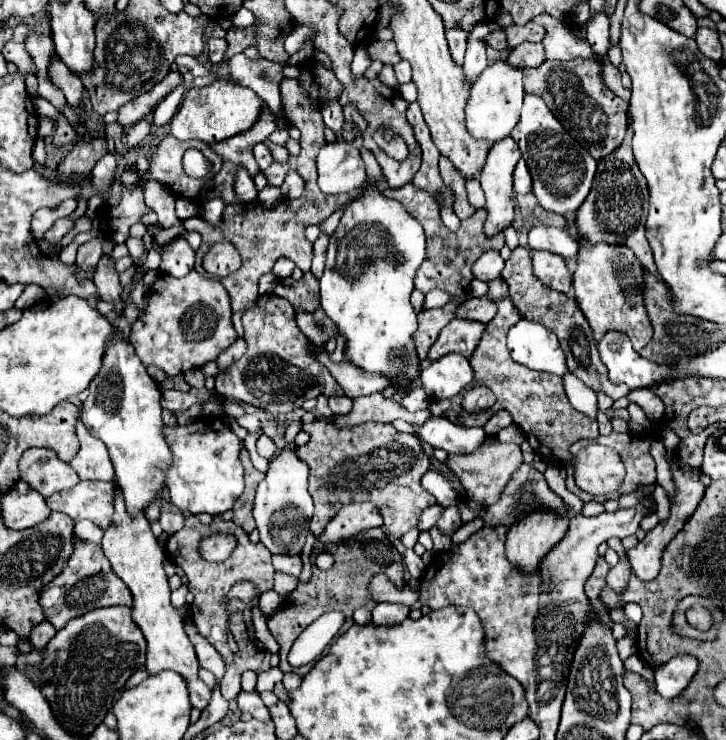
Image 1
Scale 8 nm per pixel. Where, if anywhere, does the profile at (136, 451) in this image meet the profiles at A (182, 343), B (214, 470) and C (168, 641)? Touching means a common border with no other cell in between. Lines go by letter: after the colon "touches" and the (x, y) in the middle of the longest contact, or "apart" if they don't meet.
A: touches (137, 354)
B: touches (171, 454)
C: touches (125, 506)

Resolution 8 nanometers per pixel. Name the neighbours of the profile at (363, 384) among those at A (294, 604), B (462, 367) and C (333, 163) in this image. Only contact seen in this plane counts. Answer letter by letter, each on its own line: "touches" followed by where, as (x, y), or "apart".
A: apart
B: apart
C: apart

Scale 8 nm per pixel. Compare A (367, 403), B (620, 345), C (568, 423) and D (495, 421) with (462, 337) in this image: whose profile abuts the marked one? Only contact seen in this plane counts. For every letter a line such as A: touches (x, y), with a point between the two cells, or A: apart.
A: apart
B: apart
C: touches (479, 341)
D: apart

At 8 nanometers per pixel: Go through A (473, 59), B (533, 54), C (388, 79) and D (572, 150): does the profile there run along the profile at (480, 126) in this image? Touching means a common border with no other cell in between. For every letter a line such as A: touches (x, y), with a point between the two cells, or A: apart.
A: touches (479, 75)
B: touches (513, 65)
C: apart
D: touches (519, 115)

